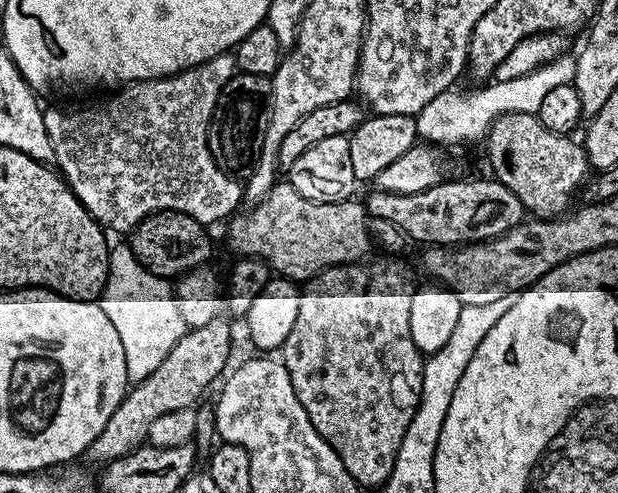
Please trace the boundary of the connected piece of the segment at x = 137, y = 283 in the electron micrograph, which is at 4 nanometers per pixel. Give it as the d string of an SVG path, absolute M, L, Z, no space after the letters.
M127 243L111 249L108 254L108 278L104 281L104 291L98 303L106 310L106 318L110 318L114 330L118 330L118 338L122 338L122 350L126 354L126 374L129 381L139 382L150 378L154 370L170 350L174 350L174 342L182 338L186 331L182 322L182 314L178 314L178 302L175 295L164 293L163 279L147 272L136 261L131 247Z

